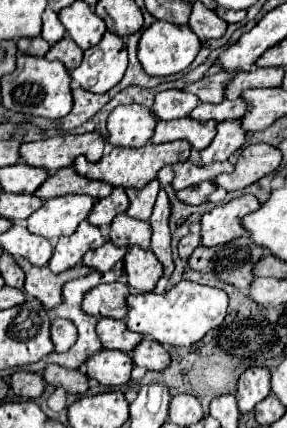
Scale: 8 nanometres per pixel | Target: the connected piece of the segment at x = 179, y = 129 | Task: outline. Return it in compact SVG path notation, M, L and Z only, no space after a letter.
M191 118L157 122L151 142L165 144L165 142L173 142L173 140L187 140L191 144L191 148L203 150L211 144L211 138L215 136L215 124L217 122L195 122Z

